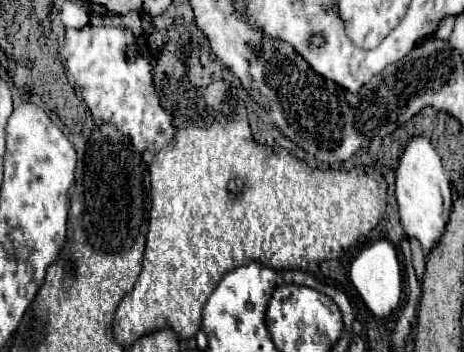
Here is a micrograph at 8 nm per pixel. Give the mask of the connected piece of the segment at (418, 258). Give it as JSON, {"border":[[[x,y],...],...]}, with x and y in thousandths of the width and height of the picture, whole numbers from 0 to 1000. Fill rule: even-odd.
{"border":[[[884,676],[884,705],[888,705],[888,756],[892,756],[897,784],[901,784],[901,795],[905,795],[909,778],[914,778],[918,727],[914,727],[914,710],[909,710],[905,688],[897,688],[897,676]]]}

